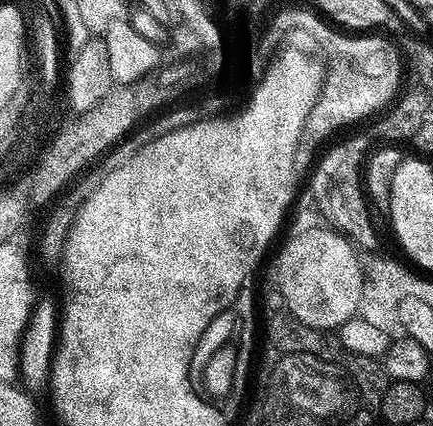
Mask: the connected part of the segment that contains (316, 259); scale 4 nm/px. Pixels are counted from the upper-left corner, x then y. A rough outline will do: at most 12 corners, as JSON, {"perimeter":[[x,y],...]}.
{"perimeter":[[338,230],[291,236],[284,310],[333,333],[356,316],[364,274]]}

